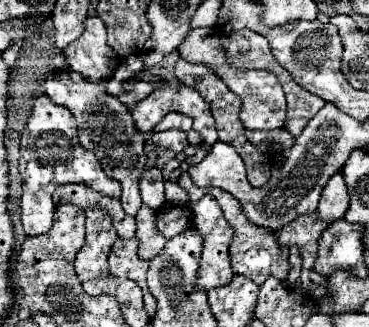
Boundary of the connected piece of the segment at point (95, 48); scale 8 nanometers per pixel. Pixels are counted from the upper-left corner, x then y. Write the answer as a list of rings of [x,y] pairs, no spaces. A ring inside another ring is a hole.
[[[98,16],[86,18],[82,38],[66,48],[66,56],[70,70],[76,70],[94,84],[108,80],[118,60],[118,54],[106,44],[106,26]]]

